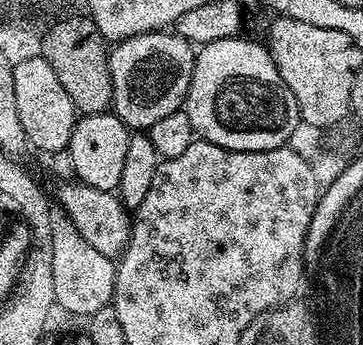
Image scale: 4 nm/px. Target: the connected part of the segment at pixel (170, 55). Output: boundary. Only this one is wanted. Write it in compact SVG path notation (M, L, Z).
M157 31L134 35L125 41L117 41L108 54L110 79L112 80L112 109L132 131L147 131L158 119L174 115L182 108L188 88L197 50L174 31Z

